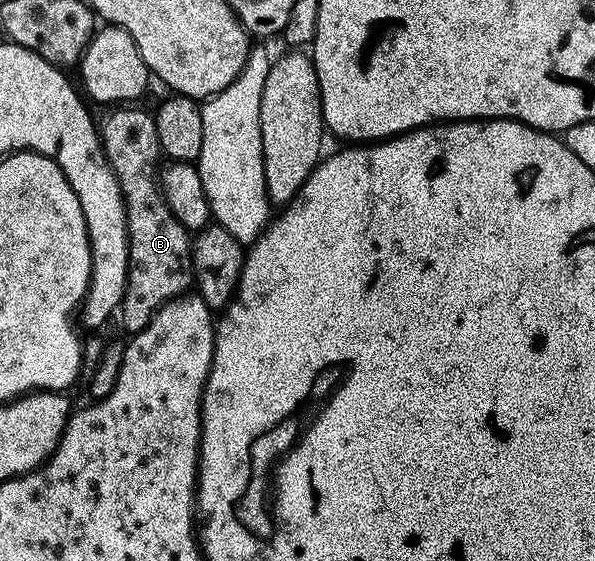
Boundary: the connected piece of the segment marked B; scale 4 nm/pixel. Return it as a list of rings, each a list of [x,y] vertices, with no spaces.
[[[119,106],[101,120],[101,139],[103,152],[107,155],[109,166],[119,180],[123,204],[127,208],[127,237],[129,238],[129,270],[125,273],[125,294],[121,305],[123,324],[128,333],[134,334],[145,330],[149,322],[171,300],[178,300],[193,284],[193,269],[191,267],[192,233],[176,218],[163,197],[161,183],[161,153],[157,142],[157,126],[155,117],[150,111],[142,112],[139,106]]]

